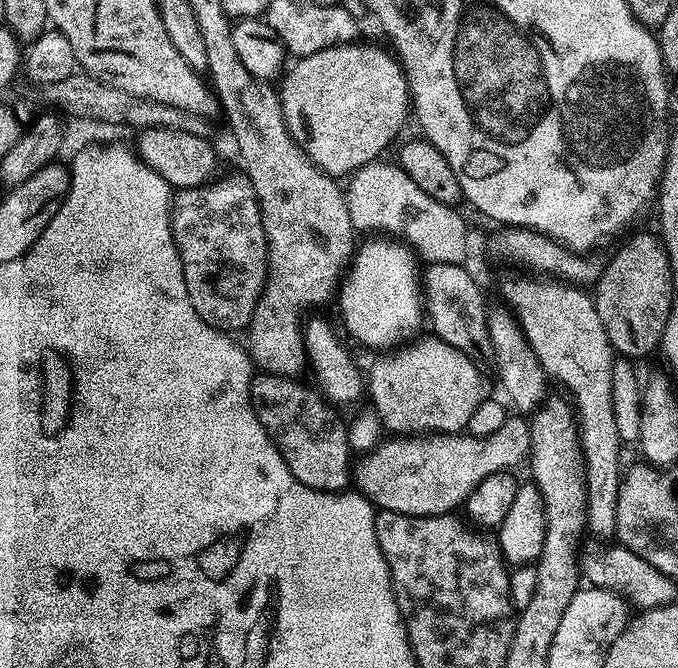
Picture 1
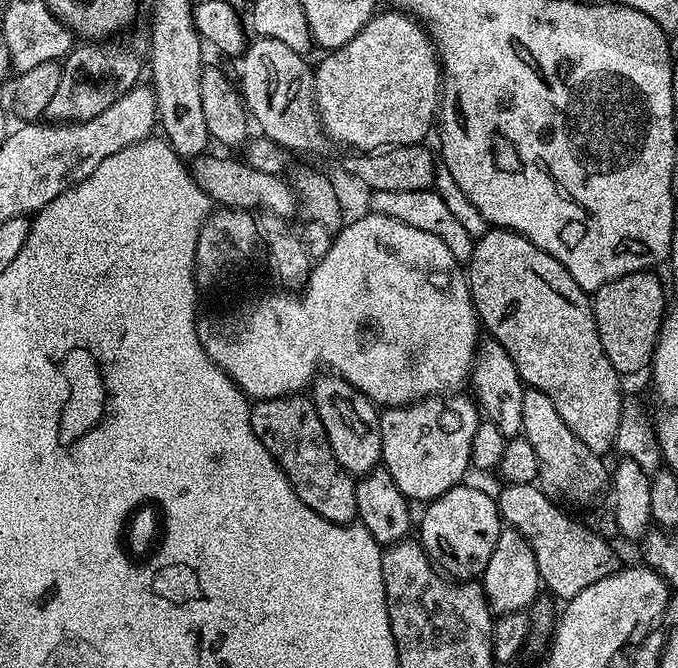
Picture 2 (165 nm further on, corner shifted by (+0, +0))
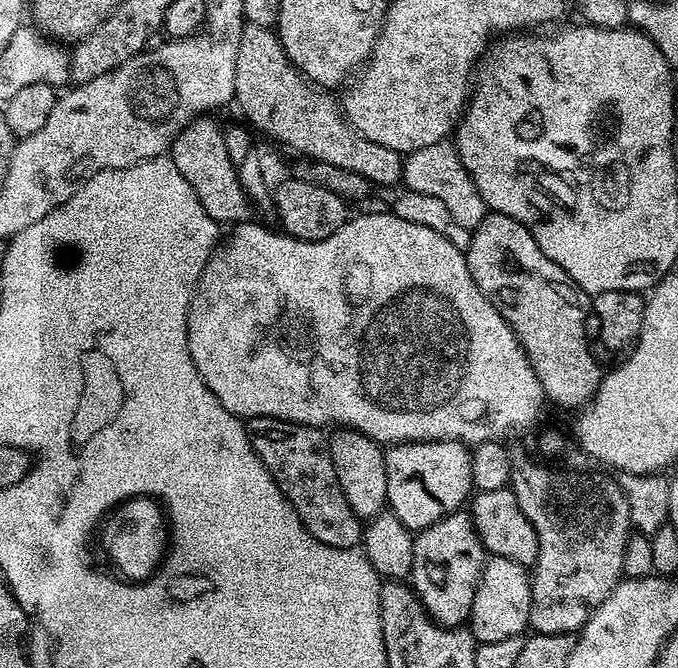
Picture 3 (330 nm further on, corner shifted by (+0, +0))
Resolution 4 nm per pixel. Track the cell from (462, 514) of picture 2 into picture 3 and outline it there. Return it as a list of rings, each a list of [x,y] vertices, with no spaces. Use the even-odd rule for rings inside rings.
[[[464,510],[452,512],[414,537],[412,591],[436,623],[446,628],[461,627],[472,613],[474,590],[478,590],[478,578],[486,559],[484,544],[478,538],[471,515]]]

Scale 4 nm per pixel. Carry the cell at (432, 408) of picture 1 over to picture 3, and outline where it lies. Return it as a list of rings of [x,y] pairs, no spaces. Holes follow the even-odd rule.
[[[459,440],[393,444],[385,451],[384,461],[387,507],[413,533],[429,528],[452,512],[461,511],[473,495],[472,454],[469,445]]]

